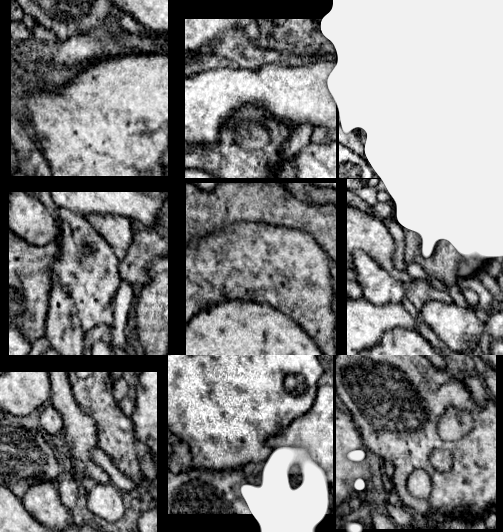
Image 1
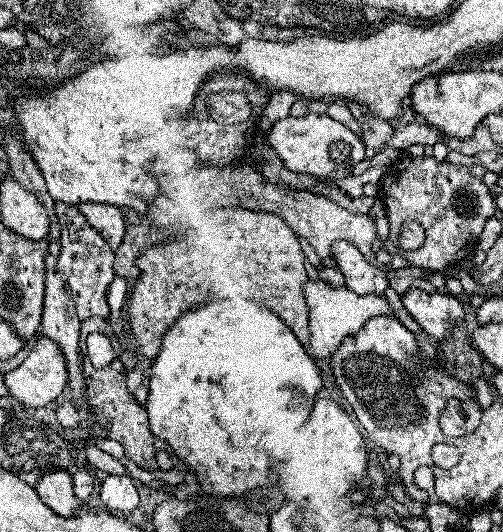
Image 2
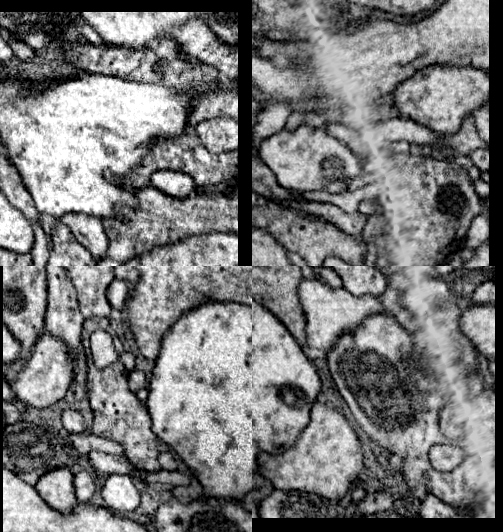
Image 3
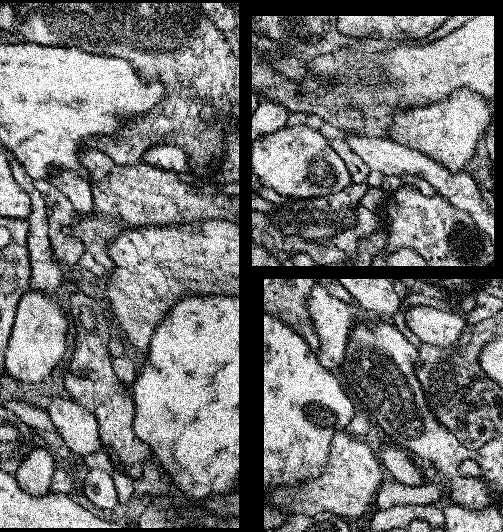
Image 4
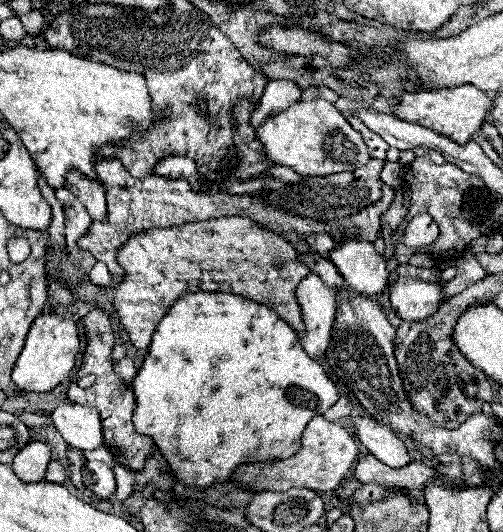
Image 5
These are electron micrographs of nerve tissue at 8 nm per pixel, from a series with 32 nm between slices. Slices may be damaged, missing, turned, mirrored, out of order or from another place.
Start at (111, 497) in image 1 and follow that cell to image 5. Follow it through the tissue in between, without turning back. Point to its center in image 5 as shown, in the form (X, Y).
(101, 480)

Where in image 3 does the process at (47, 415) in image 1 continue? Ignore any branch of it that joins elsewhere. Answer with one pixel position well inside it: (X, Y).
(73, 422)

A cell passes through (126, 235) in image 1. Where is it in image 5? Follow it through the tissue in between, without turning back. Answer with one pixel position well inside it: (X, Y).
(90, 192)

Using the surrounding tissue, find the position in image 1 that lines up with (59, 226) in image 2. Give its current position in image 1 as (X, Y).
(64, 233)

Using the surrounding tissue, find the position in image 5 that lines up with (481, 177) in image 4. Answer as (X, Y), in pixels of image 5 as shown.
(490, 147)

